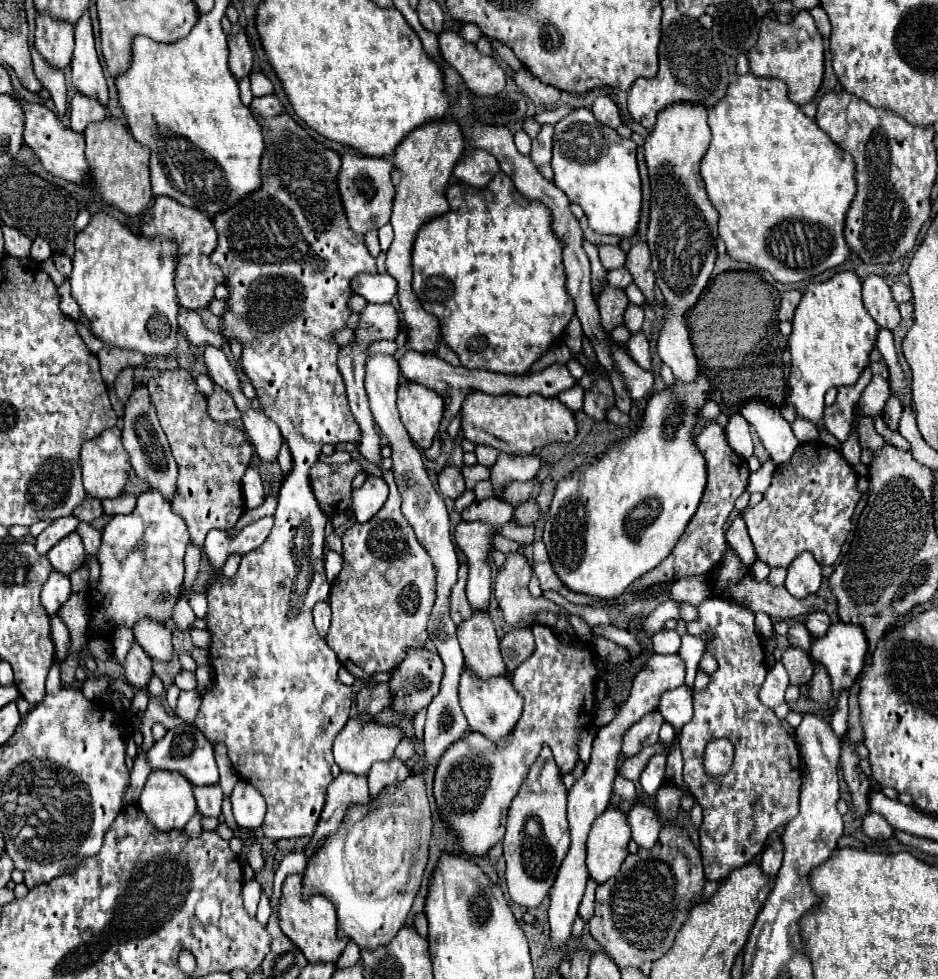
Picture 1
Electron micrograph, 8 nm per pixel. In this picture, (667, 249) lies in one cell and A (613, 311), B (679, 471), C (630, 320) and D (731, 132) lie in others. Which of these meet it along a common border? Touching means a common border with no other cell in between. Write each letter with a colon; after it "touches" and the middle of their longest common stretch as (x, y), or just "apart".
A: apart
B: touches (689, 382)
C: apart
D: touches (703, 179)

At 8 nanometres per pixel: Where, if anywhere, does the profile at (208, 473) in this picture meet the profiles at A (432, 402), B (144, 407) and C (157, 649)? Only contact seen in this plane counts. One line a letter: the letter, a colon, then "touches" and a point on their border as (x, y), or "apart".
A: apart
B: touches (167, 440)
C: apart

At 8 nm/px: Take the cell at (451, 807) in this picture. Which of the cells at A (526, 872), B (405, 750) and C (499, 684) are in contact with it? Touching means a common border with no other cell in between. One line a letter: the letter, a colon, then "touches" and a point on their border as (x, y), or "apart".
A: touches (525, 780)
B: apart
C: touches (515, 724)

